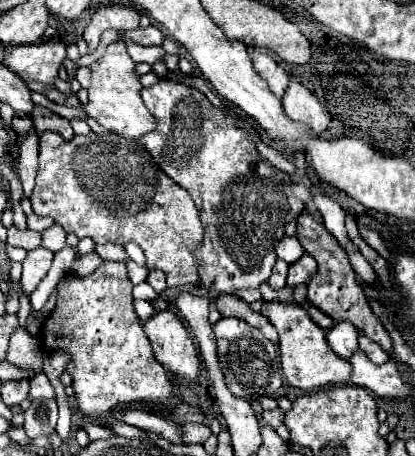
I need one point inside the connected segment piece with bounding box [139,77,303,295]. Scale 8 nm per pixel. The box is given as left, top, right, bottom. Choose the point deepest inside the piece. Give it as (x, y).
(245, 203)

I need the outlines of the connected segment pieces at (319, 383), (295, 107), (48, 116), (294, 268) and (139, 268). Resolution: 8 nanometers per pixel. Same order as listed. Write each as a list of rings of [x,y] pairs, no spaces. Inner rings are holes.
[[[269,301],[261,313],[271,321],[271,325],[279,333],[281,369],[283,369],[283,375],[287,377],[289,385],[309,391],[309,389],[323,387],[329,383],[347,383],[349,381],[349,375],[353,369],[351,363],[331,351],[331,347],[325,341],[325,331],[309,319],[307,311],[301,305]]]
[[[291,81],[283,95],[283,109],[291,121],[305,123],[315,135],[321,135],[327,129],[329,117],[323,111],[321,103],[297,81]]]
[[[37,105],[35,111],[31,111],[31,119],[35,123],[37,135],[43,135],[45,131],[57,131],[57,133],[61,133],[63,139],[73,139],[75,137],[73,129],[71,129],[71,123],[65,117],[57,115],[57,113],[53,113],[45,107]]]
[[[305,253],[299,261],[289,265],[287,285],[295,287],[295,285],[301,285],[301,283],[307,283],[315,273],[317,273],[317,261],[309,253]]]
[[[127,261],[127,269],[129,269],[129,277],[131,277],[131,283],[137,285],[137,283],[143,283],[147,279],[147,273],[149,269],[145,265],[137,265],[135,261]]]

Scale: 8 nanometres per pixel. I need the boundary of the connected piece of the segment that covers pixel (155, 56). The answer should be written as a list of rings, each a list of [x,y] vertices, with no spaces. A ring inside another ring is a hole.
[[[125,39],[125,43],[127,43],[129,55],[131,55],[131,59],[135,63],[149,63],[149,65],[153,65],[155,61],[163,61],[163,57],[165,57],[165,49],[161,45],[157,45],[157,47],[143,47],[143,45],[133,43],[131,39]]]

